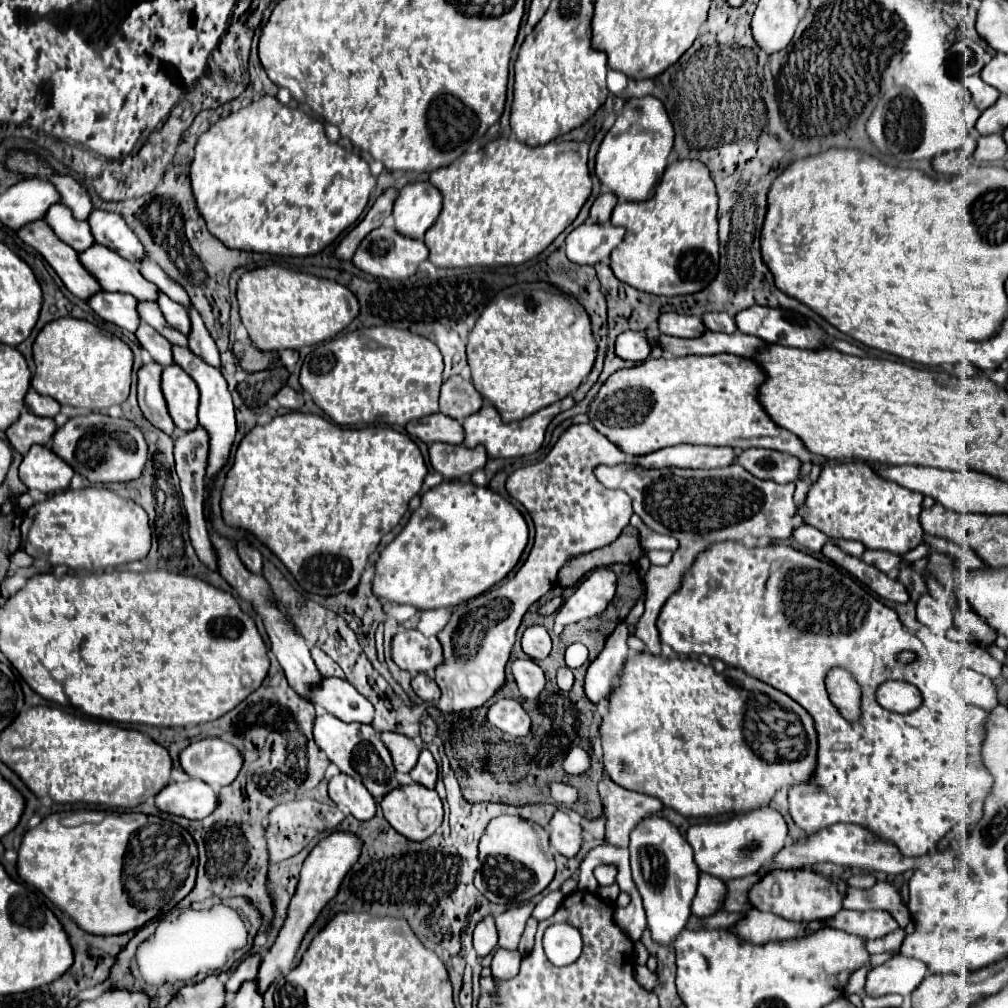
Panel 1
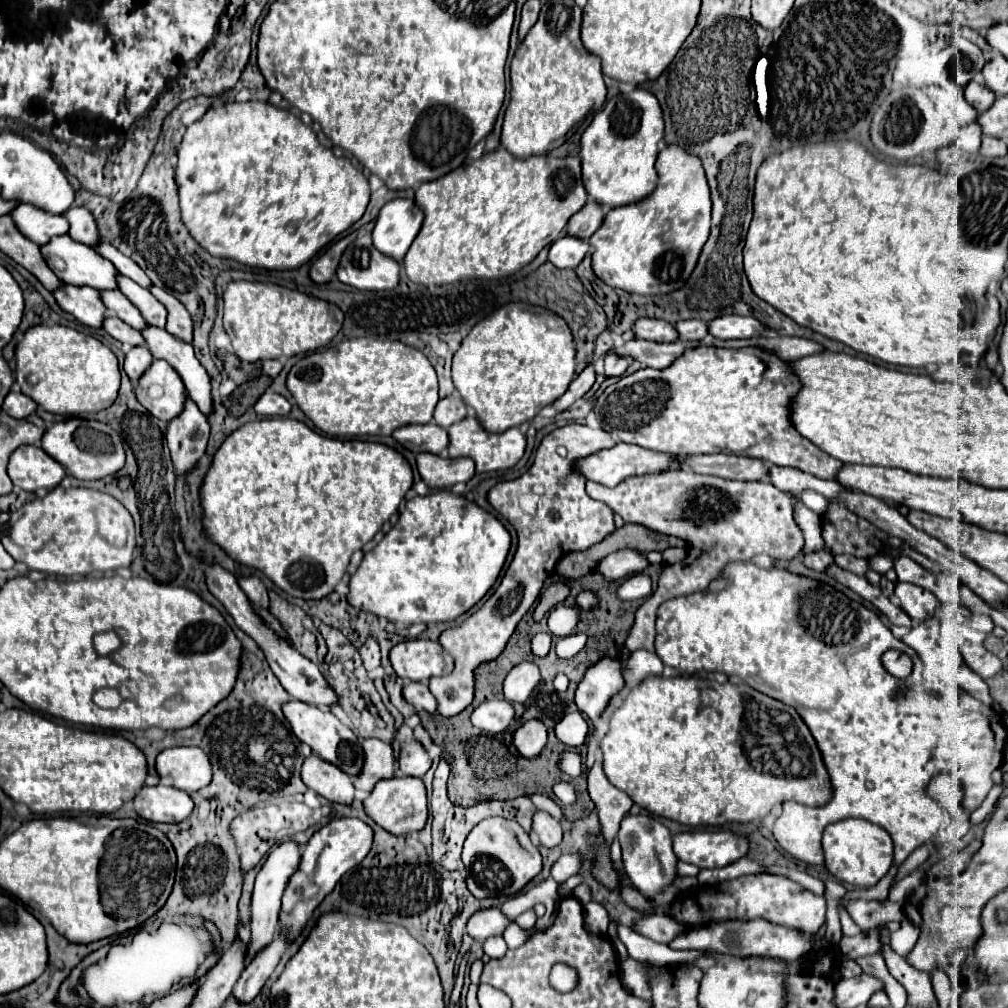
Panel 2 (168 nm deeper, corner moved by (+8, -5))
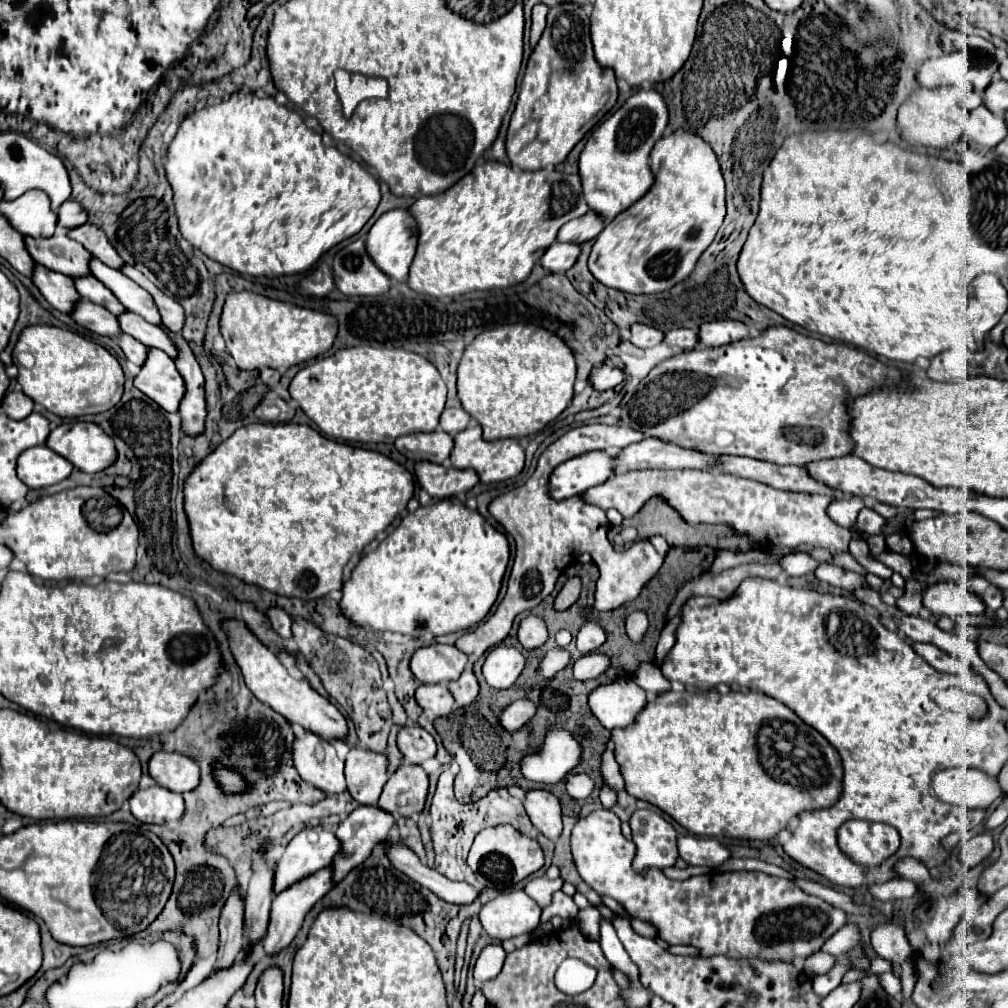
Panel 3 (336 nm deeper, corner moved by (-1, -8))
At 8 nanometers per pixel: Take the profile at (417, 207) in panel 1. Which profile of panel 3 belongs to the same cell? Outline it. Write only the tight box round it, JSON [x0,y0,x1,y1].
[366,208,418,280]

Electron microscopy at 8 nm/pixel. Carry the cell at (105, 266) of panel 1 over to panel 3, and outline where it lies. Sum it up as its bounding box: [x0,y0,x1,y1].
[26,232,94,278]

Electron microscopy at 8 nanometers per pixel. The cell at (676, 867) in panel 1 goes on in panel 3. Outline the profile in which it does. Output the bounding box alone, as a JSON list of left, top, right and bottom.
[630,810,678,874]

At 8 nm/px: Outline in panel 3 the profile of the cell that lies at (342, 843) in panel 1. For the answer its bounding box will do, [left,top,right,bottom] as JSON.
[332,806,394,884]

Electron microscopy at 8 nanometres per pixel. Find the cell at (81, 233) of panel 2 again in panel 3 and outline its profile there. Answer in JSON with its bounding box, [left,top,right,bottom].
[58,200,88,230]

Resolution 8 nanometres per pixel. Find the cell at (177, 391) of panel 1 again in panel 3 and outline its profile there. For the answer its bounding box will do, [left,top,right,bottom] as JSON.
[134,348,186,412]

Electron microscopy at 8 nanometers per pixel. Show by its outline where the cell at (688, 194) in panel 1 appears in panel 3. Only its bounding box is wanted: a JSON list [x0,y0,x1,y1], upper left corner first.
[588,130,726,294]

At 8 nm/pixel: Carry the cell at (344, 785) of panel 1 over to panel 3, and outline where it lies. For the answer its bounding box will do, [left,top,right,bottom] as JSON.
[294,732,346,794]

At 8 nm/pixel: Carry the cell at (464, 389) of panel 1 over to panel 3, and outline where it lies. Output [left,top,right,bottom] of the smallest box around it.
[439,408,470,436]

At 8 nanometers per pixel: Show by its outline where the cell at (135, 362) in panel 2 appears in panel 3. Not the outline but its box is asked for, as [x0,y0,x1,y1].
[120,334,148,368]

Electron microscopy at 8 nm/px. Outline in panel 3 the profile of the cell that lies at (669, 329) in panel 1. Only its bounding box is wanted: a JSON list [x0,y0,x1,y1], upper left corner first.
[630,324,664,348]

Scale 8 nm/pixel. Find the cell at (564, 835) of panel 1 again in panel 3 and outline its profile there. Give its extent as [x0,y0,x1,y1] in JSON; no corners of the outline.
[526,790,562,842]

